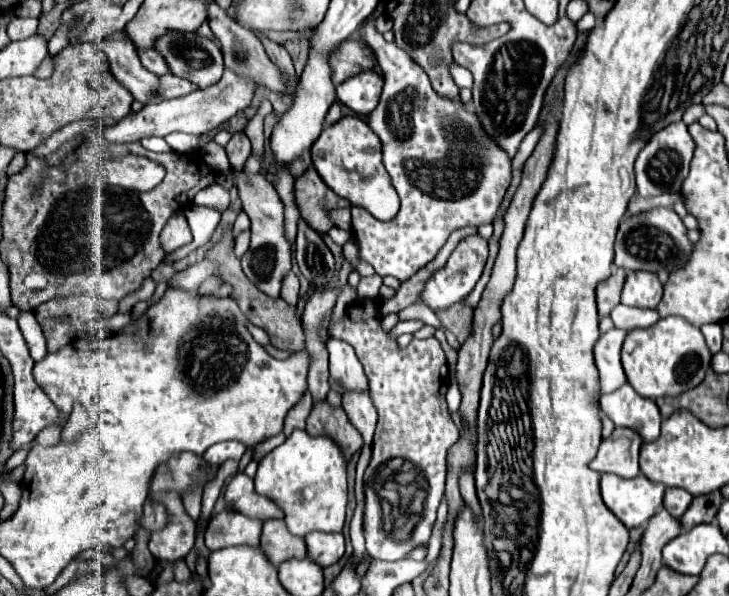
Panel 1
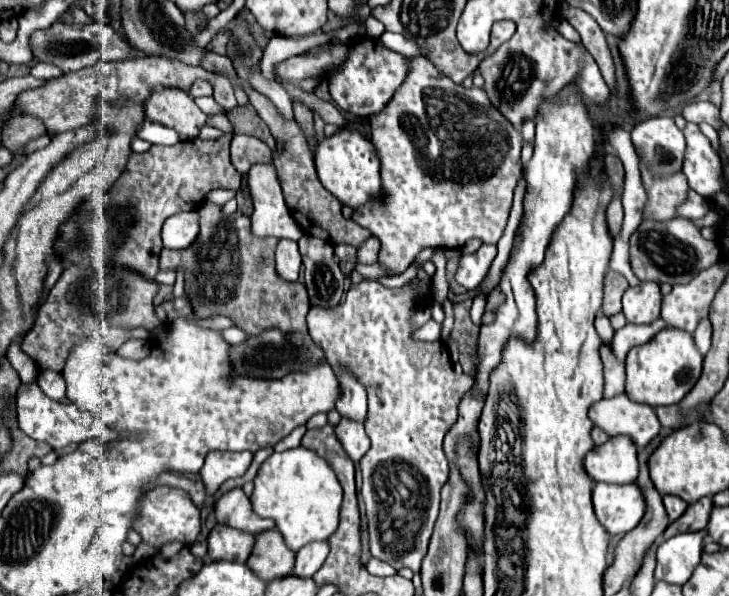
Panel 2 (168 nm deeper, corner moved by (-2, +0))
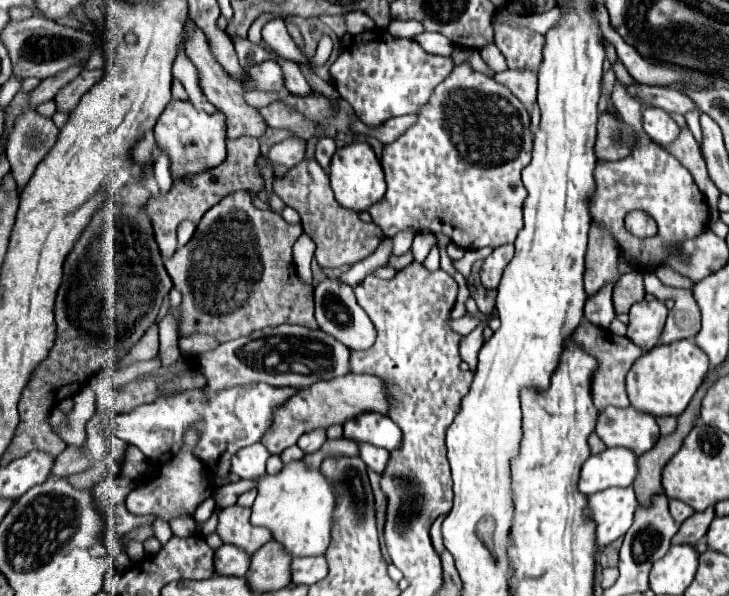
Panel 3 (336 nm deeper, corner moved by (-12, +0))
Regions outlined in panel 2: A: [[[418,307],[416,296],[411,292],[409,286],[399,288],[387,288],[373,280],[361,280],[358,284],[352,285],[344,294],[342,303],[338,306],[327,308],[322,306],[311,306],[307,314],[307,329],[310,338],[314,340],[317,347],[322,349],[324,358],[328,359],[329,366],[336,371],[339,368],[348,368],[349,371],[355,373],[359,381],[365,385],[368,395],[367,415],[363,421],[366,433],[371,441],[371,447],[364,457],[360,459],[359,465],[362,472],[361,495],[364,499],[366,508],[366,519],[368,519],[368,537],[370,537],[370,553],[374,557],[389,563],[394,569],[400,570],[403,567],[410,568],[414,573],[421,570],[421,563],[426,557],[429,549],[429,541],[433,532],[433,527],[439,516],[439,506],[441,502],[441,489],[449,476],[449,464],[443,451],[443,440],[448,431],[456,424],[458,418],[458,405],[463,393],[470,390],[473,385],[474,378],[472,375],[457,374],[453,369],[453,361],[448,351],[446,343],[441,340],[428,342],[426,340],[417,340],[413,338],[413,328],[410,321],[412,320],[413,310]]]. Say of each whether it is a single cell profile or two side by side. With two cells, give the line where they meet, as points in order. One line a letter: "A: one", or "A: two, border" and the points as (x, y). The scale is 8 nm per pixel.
A: one

